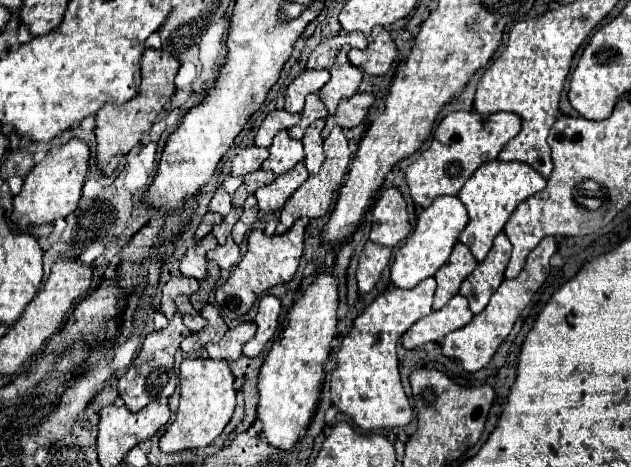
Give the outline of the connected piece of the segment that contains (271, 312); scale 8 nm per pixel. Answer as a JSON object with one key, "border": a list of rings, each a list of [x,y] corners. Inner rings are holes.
{"border":[[[263,296],[259,302],[259,310],[257,310],[257,334],[243,346],[243,354],[245,356],[257,356],[265,344],[273,338],[275,330],[277,330],[277,320],[279,320],[279,312],[281,312],[281,302],[275,296]]]}

